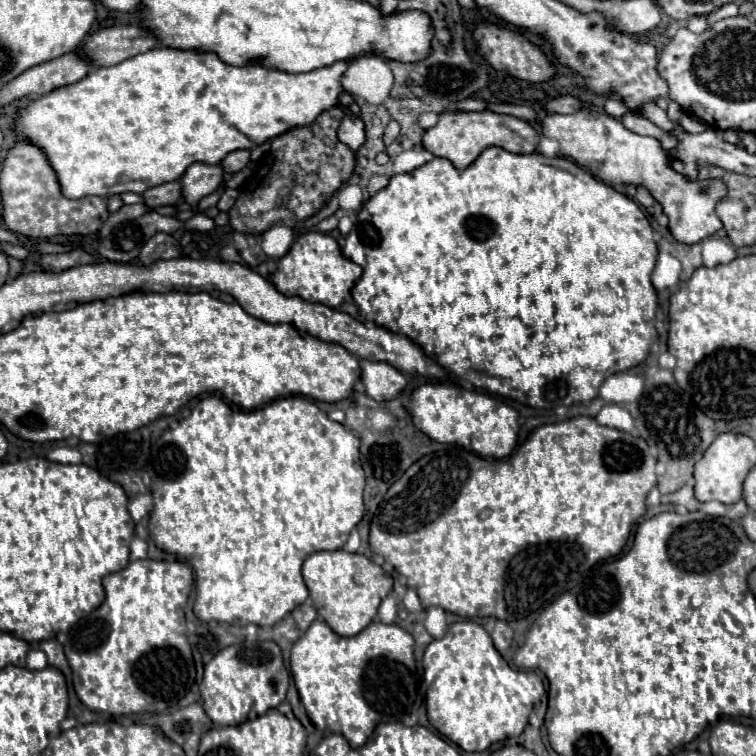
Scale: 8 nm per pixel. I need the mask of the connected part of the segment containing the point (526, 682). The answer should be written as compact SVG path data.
M470 620L452 624L444 638L432 640L422 664L430 724L466 752L480 752L494 742L520 736L532 708L546 693L537 673L510 668L486 630Z

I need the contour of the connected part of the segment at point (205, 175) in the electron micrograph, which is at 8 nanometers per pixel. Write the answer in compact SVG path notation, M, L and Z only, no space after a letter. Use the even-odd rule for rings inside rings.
M194 162L184 176L180 178L182 184L182 194L190 204L196 204L200 198L212 194L220 182L222 182L224 170L220 164L204 164L204 162Z

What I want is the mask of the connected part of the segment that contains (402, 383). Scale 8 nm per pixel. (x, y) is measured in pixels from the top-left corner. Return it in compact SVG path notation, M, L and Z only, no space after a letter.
M360 360L360 364L362 364L364 390L376 402L394 400L408 386L408 380L404 378L404 374L386 362Z

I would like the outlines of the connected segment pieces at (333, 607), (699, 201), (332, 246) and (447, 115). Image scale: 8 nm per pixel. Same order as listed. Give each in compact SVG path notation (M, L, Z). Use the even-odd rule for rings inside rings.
M346 550L310 554L304 560L302 576L318 616L340 636L356 636L360 630L364 630L376 618L382 598L386 598L392 590L390 574L386 574L366 556L350 554Z
M580 108L574 114L548 114L542 120L542 134L560 144L560 152L592 176L606 184L634 184L644 186L662 204L668 216L670 232L678 242L696 244L722 228L714 206L724 198L726 186L720 180L686 180L670 168L668 156L658 140L634 134L622 126L620 120L608 116L598 108Z
M306 232L280 258L270 280L286 296L300 296L308 302L320 302L324 306L338 308L350 294L360 274L362 268L356 266L352 260L344 258L338 242L330 234Z
M442 112L438 126L426 130L424 148L434 156L448 158L456 168L468 168L484 148L498 146L514 154L534 154L538 148L540 134L526 122L514 116L484 112Z

